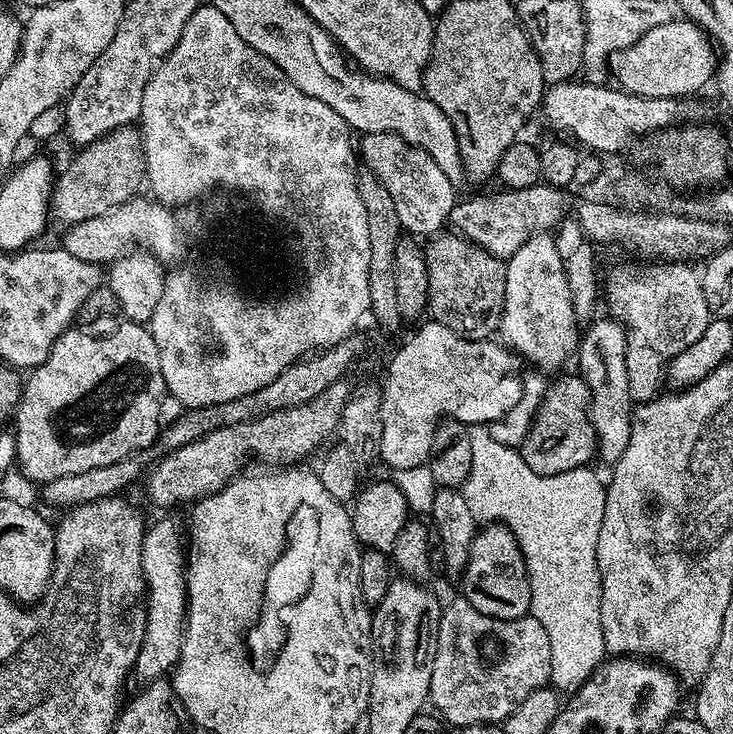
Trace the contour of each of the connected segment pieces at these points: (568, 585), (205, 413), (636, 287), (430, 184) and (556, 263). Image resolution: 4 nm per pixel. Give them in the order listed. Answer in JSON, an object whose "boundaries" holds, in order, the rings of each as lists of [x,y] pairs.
{"boundaries":[[[[473,427],[471,433],[470,474],[462,485],[466,506],[470,506],[470,514],[474,514],[481,525],[504,524],[514,534],[530,578],[530,615],[542,622],[542,630],[546,630],[546,638],[550,638],[551,687],[557,693],[571,694],[578,691],[592,677],[593,670],[606,659],[600,617],[600,571],[596,557],[598,530],[606,510],[605,481],[600,481],[588,466],[553,476],[534,474],[519,451],[502,446],[502,442],[494,442],[487,427]]],[[[228,402],[215,403],[214,406],[194,408],[185,411],[172,424],[168,423],[161,429],[158,442],[140,451],[132,452],[125,459],[111,463],[109,466],[88,470],[82,475],[67,475],[66,478],[52,479],[50,483],[41,487],[40,496],[52,506],[66,506],[70,508],[80,503],[88,503],[92,500],[104,499],[107,496],[123,493],[123,489],[132,482],[140,479],[147,471],[160,460],[165,453],[180,449],[184,445],[193,444],[200,440],[207,432],[225,428],[227,425],[240,425],[238,420],[220,420],[220,416],[212,416],[212,412],[220,412],[220,408],[228,408]]],[[[652,262],[649,268],[616,268],[608,276],[608,285],[602,292],[608,295],[611,319],[624,325],[628,334],[626,346],[626,378],[630,380],[630,394],[633,401],[643,402],[656,399],[661,391],[660,383],[666,380],[666,369],[686,346],[694,346],[702,338],[710,319],[706,299],[703,297],[701,273],[684,262]]],[[[370,132],[361,135],[358,140],[358,152],[366,163],[367,171],[375,174],[386,186],[390,198],[394,198],[394,207],[398,210],[400,227],[413,237],[431,238],[449,223],[453,206],[458,201],[457,189],[442,174],[438,162],[430,158],[418,146],[398,138],[398,134],[389,132]]],[[[532,235],[516,253],[506,260],[506,298],[504,313],[498,329],[499,339],[505,348],[519,356],[521,361],[537,364],[540,368],[556,368],[568,360],[568,355],[577,351],[582,335],[570,298],[570,286],[566,282],[564,263],[551,235]]]]}

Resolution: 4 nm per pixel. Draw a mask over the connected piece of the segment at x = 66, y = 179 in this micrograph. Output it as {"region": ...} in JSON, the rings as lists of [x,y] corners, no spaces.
{"region":[[[139,127],[116,128],[77,152],[61,172],[59,169],[52,186],[50,216],[55,223],[71,226],[98,218],[133,199],[139,193],[136,191],[145,187],[144,138]]]}

